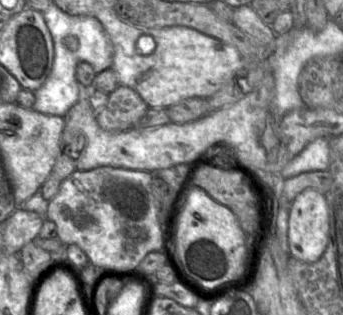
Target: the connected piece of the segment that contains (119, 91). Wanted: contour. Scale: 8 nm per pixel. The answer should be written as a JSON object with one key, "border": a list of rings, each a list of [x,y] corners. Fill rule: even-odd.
{"border":[[[120,85],[110,93],[107,105],[96,112],[96,120],[105,131],[123,132],[137,127],[148,109],[147,103],[135,90]]]}

